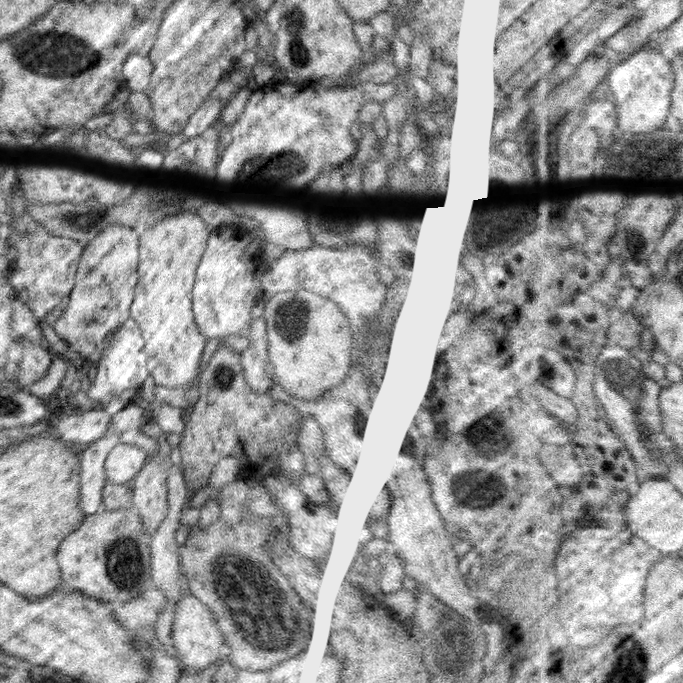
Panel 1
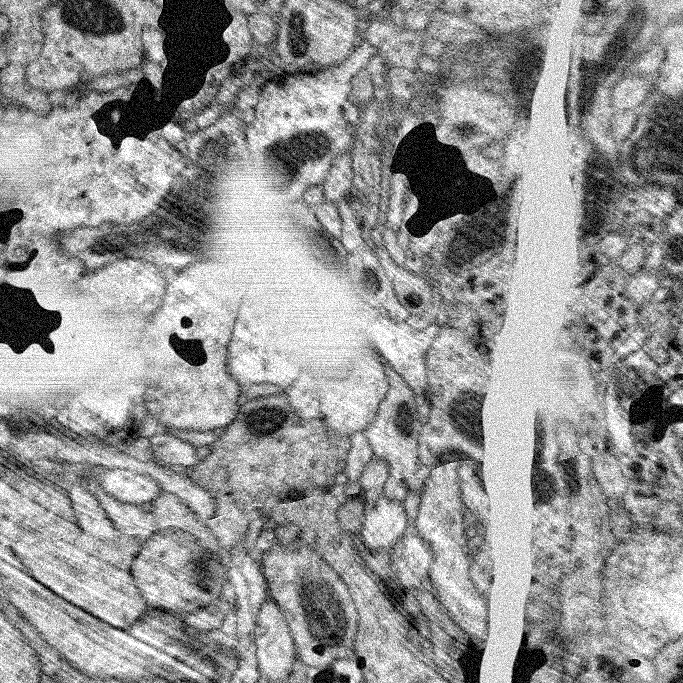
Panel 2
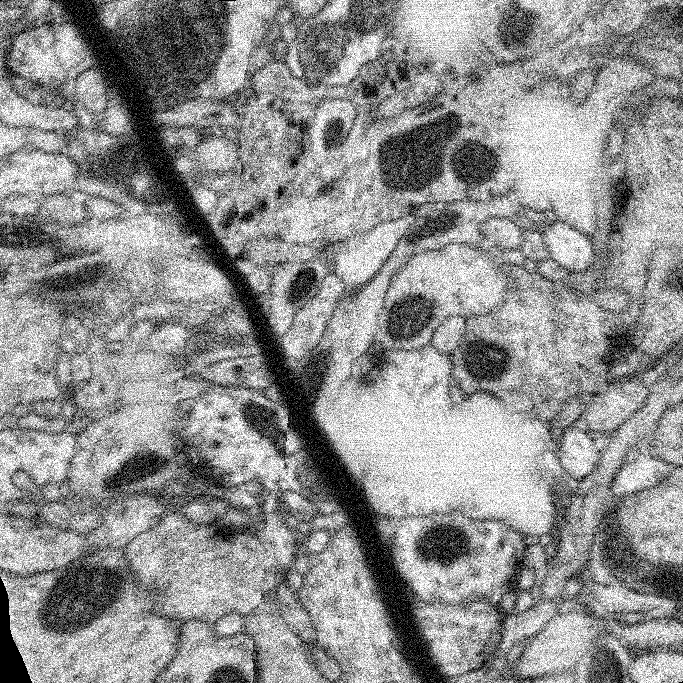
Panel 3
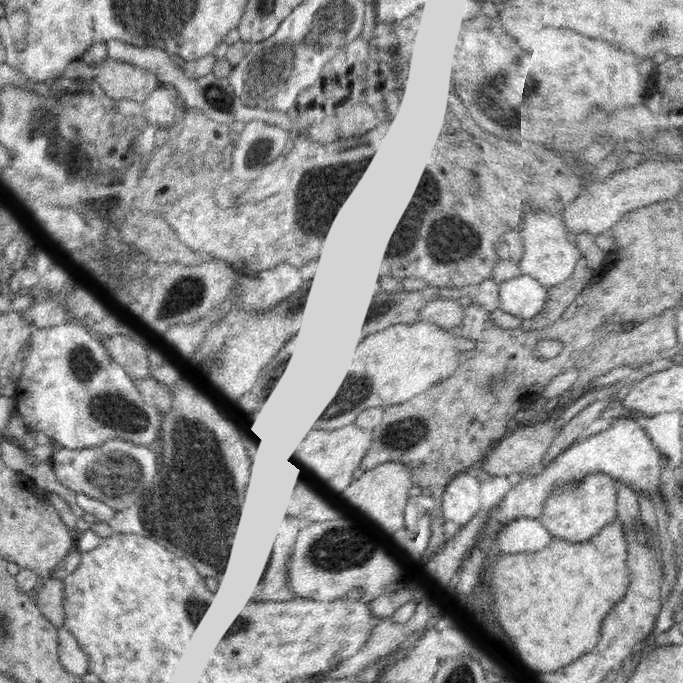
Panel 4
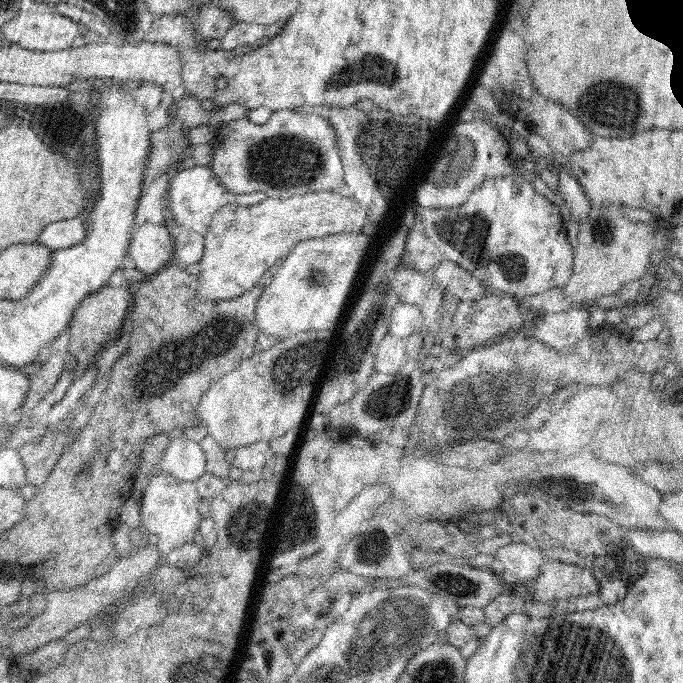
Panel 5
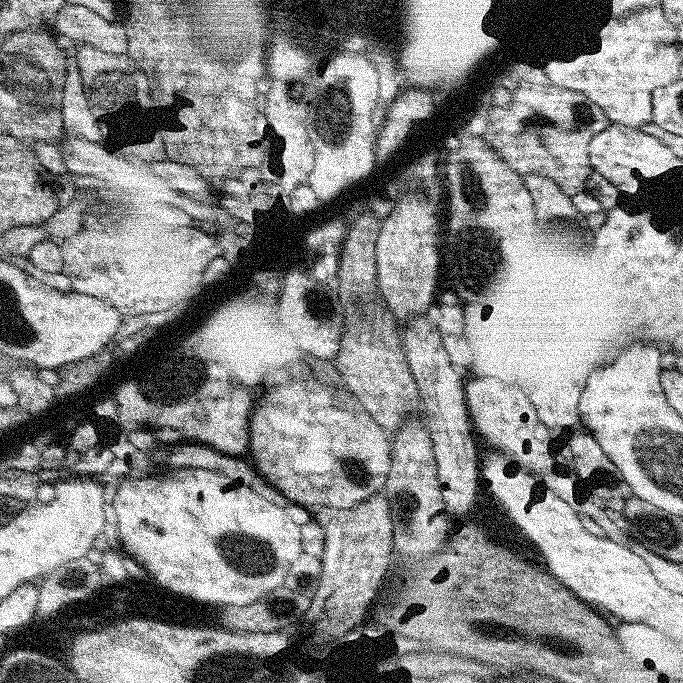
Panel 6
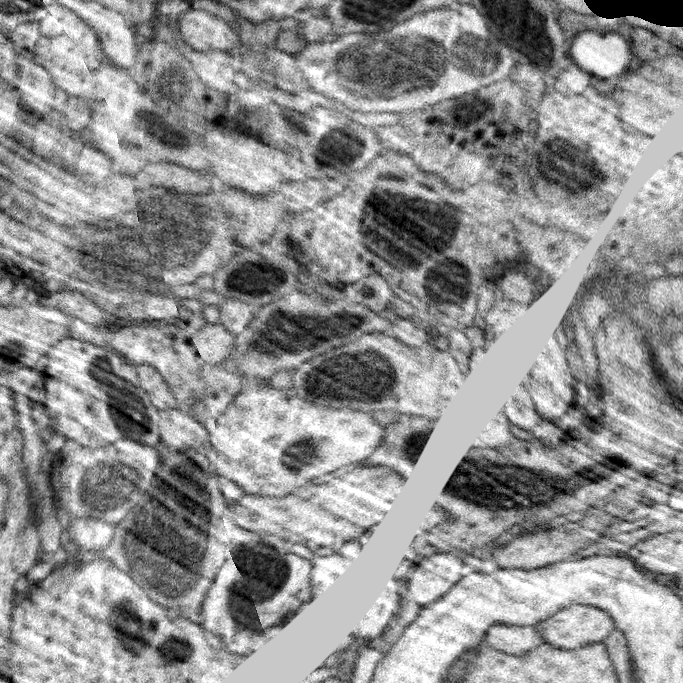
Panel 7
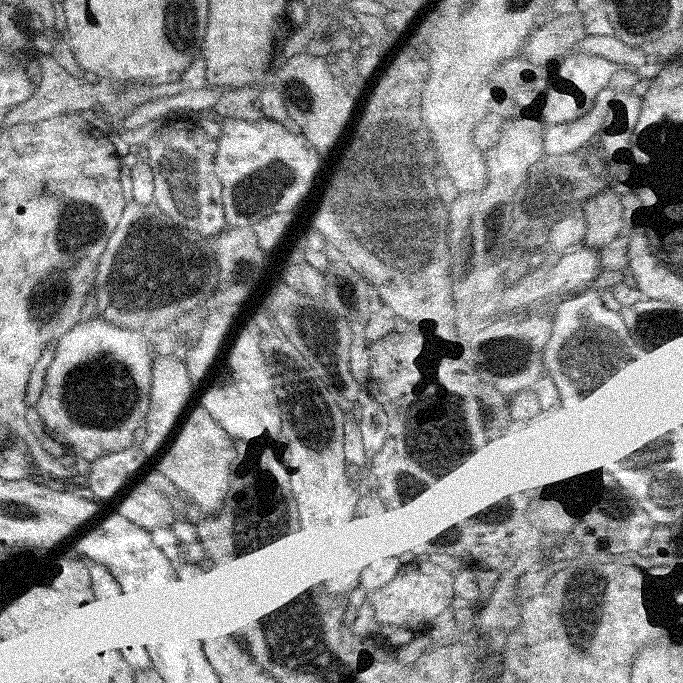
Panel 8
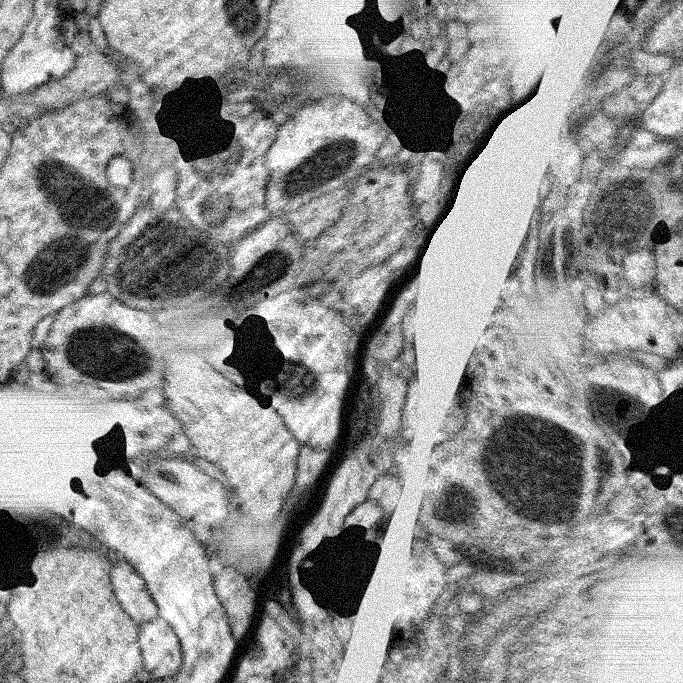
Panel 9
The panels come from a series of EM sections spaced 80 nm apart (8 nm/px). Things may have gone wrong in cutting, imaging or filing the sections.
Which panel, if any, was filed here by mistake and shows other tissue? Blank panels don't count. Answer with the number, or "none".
6

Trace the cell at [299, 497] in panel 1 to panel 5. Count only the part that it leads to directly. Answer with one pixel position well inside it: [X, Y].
[181, 459]

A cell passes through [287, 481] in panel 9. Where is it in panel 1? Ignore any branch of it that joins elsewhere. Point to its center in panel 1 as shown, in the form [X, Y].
[170, 256]

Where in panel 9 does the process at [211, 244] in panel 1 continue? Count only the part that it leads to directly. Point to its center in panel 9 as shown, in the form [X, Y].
[294, 357]

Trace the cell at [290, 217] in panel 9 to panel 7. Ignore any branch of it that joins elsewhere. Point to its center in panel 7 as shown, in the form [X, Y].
[158, 390]

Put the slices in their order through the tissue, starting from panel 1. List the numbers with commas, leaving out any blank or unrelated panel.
1, 2, 3, 4, 5, 7, 8, 9

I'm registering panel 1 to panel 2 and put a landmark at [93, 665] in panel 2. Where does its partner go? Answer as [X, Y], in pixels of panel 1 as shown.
[5, 640]

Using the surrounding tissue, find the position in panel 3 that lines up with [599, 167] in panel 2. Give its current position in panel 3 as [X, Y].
[166, 224]

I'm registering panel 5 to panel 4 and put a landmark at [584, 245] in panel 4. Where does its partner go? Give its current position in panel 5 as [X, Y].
[141, 526]

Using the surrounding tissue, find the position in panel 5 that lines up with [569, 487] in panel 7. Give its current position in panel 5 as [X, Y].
[114, 416]

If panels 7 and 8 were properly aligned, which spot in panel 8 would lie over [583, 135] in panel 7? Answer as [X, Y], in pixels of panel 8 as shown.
[614, 603]

